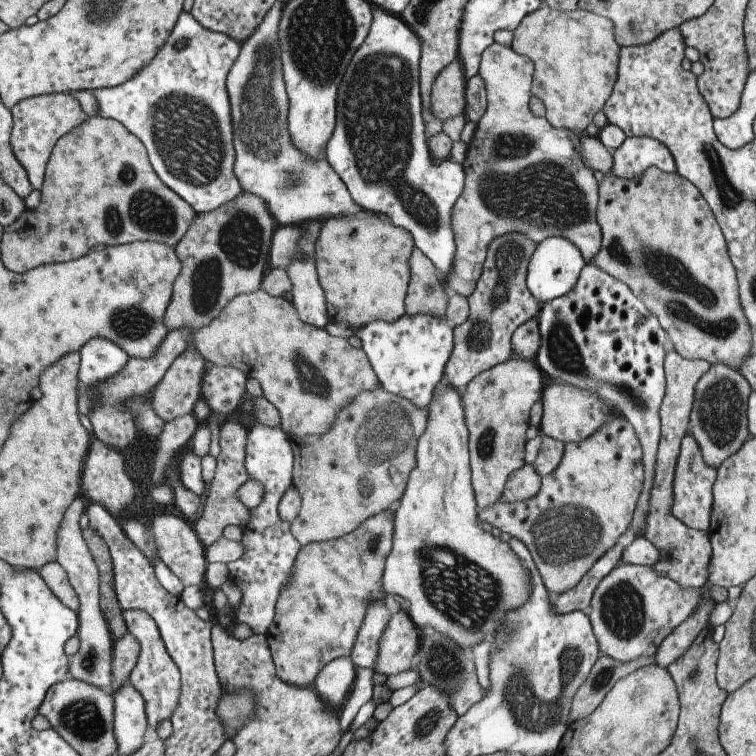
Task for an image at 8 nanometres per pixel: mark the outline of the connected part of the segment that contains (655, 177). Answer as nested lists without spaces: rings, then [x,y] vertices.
[[[648,167],[642,174],[633,179],[623,179],[612,172],[606,173],[599,183],[597,222],[601,228],[602,240],[600,251],[593,258],[593,264],[626,284],[634,296],[637,296],[644,303],[644,306],[659,320],[661,328],[670,336],[670,340],[674,344],[674,351],[685,359],[704,359],[710,364],[724,363],[739,371],[739,366],[746,360],[750,352],[751,325],[748,324],[740,306],[736,269],[730,260],[724,235],[718,226],[714,213],[710,210],[706,199],[698,188],[678,173],[667,173],[658,167]]]

